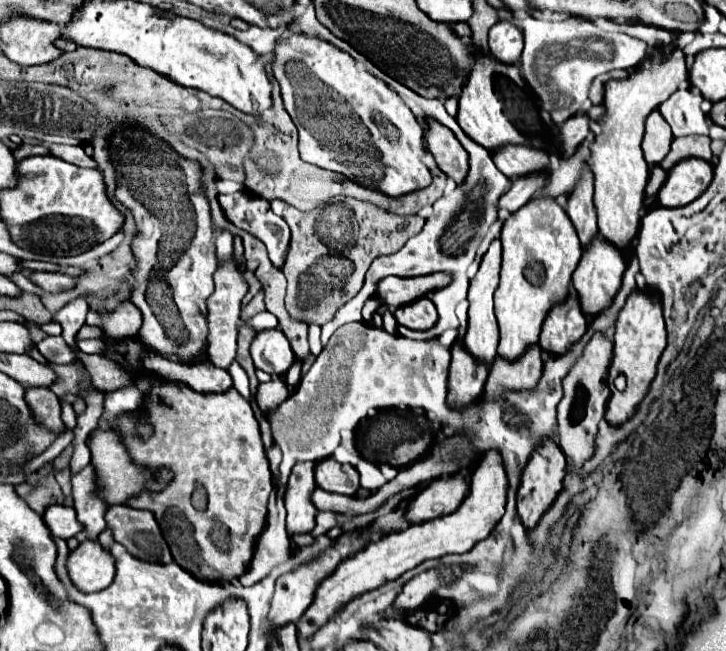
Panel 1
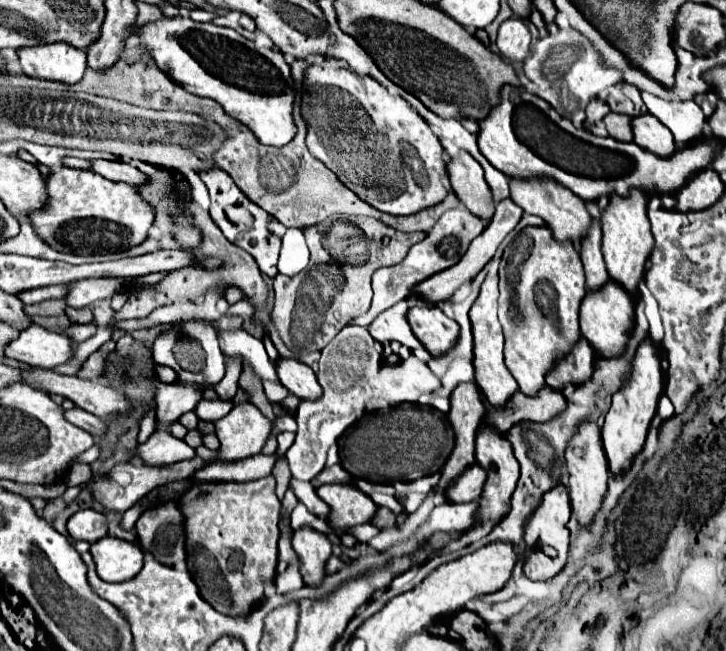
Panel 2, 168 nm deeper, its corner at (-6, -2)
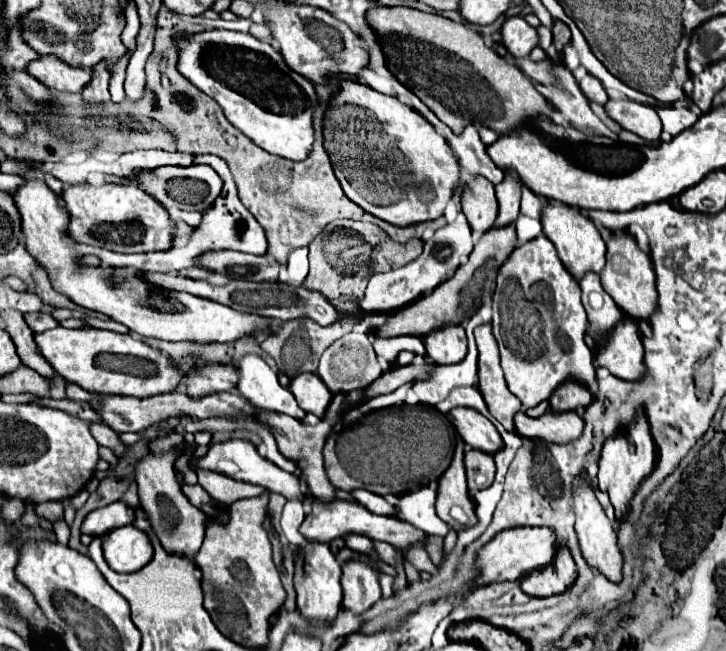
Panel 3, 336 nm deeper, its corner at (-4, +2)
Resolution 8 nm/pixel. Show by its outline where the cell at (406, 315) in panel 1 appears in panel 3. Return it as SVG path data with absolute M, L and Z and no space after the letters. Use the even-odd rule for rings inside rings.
M460 325L436 329L428 337L424 337L424 345L426 345L428 357L436 365L460 363L468 353L466 333L464 333L464 329Z

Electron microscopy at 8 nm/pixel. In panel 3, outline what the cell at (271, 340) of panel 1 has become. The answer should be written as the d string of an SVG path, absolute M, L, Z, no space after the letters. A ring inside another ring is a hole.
M302 373L298 377L292 379L290 383L290 391L294 393L298 405L306 411L312 413L316 417L324 417L330 401L332 401L332 393L326 389L326 385L322 383L320 377L316 377L314 373Z

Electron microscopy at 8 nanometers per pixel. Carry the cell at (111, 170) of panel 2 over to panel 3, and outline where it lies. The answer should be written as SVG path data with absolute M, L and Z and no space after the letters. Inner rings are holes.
M190 165L190 167L160 167L154 171L142 171L134 177L138 183L146 187L146 191L160 203L176 205L178 209L188 211L204 211L208 209L218 193L222 191L222 179L218 173L208 165Z

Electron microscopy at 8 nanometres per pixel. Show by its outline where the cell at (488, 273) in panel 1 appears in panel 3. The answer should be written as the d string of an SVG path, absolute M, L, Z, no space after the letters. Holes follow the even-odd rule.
M482 325L474 331L478 345L478 379L480 393L488 405L488 411L504 425L506 431L514 431L514 415L522 411L522 403L510 393L498 357L498 345L490 325Z

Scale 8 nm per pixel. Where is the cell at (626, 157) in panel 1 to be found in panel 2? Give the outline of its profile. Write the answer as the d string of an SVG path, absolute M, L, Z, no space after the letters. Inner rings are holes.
M632 193L632 197L610 197L606 209L602 211L602 253L610 277L630 293L638 291L638 283L644 275L644 263L650 257L654 237L650 233L650 221L646 215L648 197L644 193Z

